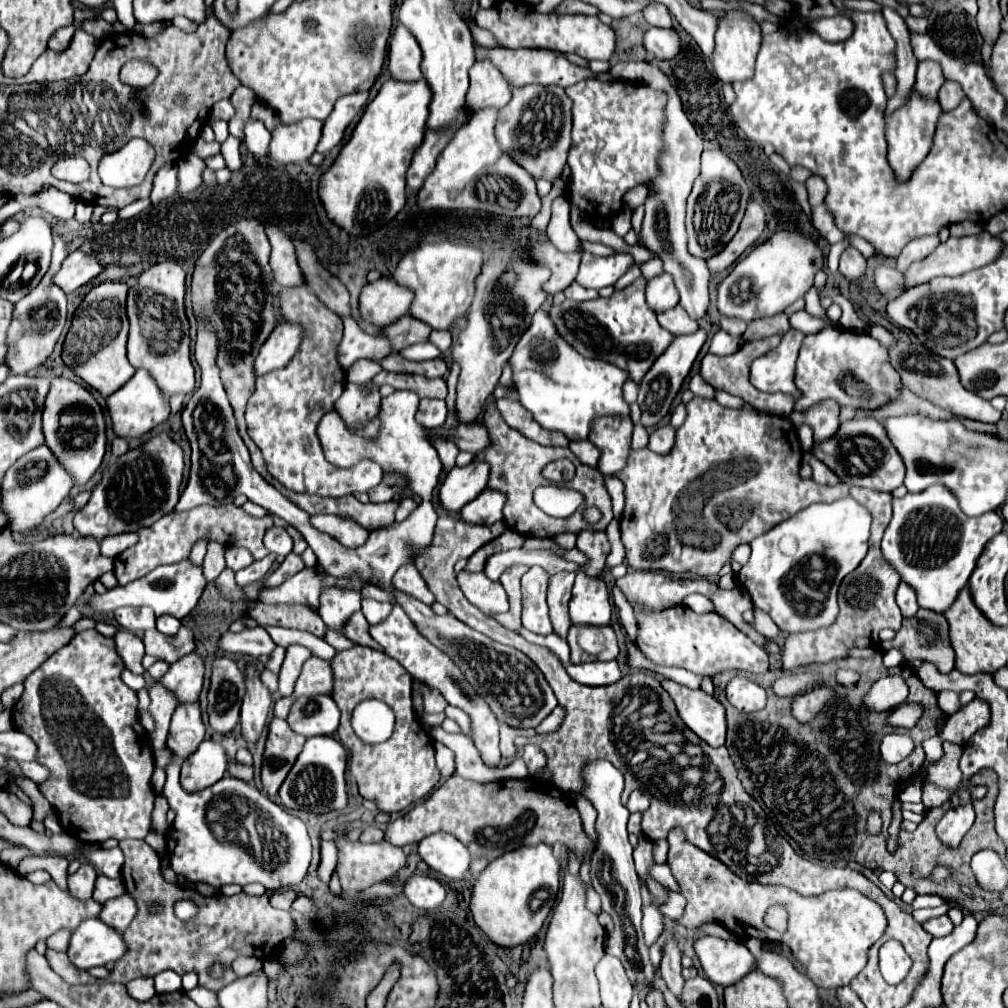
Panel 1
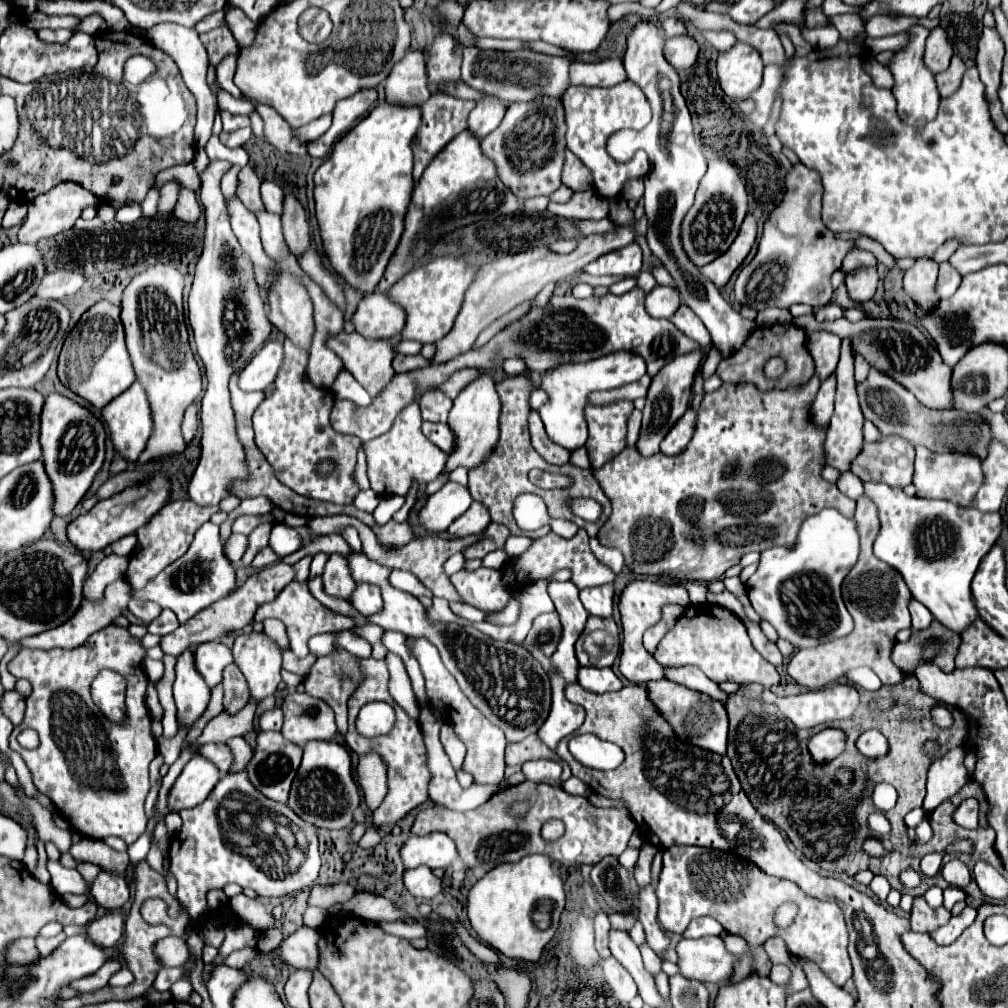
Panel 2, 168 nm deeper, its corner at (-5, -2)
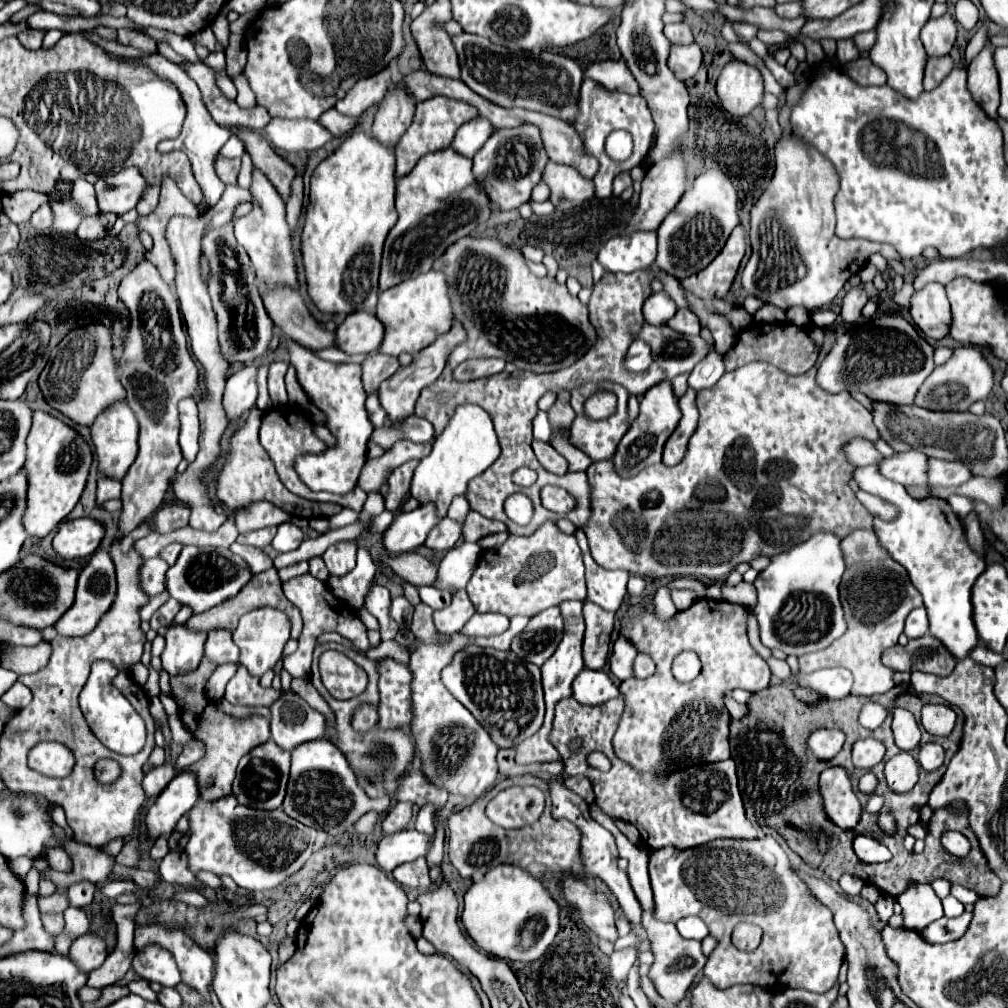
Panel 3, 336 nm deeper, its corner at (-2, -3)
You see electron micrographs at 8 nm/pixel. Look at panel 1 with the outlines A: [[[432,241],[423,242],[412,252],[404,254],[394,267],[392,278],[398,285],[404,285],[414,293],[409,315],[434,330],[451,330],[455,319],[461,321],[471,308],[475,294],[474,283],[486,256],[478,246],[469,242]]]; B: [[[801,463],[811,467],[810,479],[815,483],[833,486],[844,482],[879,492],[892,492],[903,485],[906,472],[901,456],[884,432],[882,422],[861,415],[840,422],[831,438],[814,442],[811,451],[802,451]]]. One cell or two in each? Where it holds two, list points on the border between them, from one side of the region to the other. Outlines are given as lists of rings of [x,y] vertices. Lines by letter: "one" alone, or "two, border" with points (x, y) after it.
A: one
B: two, border (811, 450), (811, 453), (840, 481)

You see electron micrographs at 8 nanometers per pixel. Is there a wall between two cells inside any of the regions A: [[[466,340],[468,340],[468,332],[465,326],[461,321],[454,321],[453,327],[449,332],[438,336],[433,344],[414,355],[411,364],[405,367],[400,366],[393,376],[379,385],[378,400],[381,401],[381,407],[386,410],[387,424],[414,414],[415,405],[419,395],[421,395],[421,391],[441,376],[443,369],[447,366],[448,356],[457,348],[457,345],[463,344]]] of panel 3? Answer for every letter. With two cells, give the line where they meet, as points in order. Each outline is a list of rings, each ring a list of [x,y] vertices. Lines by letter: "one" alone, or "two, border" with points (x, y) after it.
A: one

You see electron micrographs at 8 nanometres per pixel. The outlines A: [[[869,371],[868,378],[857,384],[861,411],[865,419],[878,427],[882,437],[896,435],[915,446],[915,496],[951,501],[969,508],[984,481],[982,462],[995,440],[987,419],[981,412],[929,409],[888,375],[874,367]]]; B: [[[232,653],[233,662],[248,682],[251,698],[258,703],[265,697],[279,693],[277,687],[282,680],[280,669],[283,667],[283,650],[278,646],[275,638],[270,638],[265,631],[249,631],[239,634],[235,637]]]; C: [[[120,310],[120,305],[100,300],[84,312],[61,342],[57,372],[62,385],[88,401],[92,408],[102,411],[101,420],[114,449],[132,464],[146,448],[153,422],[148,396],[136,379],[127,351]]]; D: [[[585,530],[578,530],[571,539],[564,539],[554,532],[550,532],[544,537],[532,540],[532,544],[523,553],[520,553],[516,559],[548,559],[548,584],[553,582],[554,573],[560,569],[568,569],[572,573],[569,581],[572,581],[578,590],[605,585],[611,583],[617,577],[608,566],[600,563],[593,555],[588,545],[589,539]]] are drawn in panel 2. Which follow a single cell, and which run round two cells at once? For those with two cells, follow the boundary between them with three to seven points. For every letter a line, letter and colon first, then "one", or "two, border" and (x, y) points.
A: two, border (915, 446), (921, 445), (939, 453), (951, 451), (972, 454), (981, 462)
B: one
C: two, border (137, 380), (112, 398), (101, 410)
D: one

